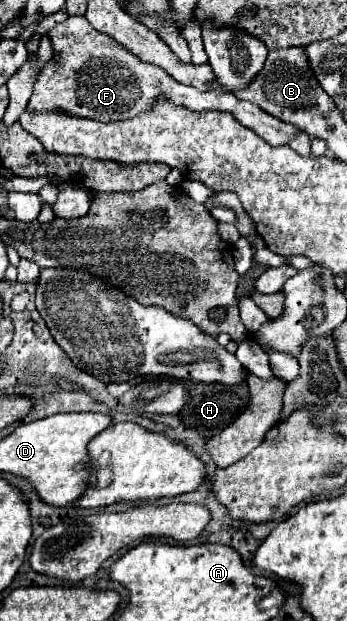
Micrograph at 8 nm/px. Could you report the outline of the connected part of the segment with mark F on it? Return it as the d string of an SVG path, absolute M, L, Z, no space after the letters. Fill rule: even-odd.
M67 17L61 25L53 27L49 31L53 49L61 53L59 63L49 61L33 87L33 95L29 99L27 109L29 111L43 111L43 109L61 109L71 115L95 119L95 121L119 121L129 119L141 111L151 109L153 99L157 95L165 95L175 105L183 105L191 111L225 111L231 113L241 125L253 129L261 135L269 145L287 145L299 129L291 123L285 123L281 119L275 119L261 111L257 105L249 101L237 99L229 91L197 91L195 87L181 85L175 79L171 79L161 67L143 63L139 57L131 55L125 47L115 43L109 35L103 35L87 23L85 17Z

